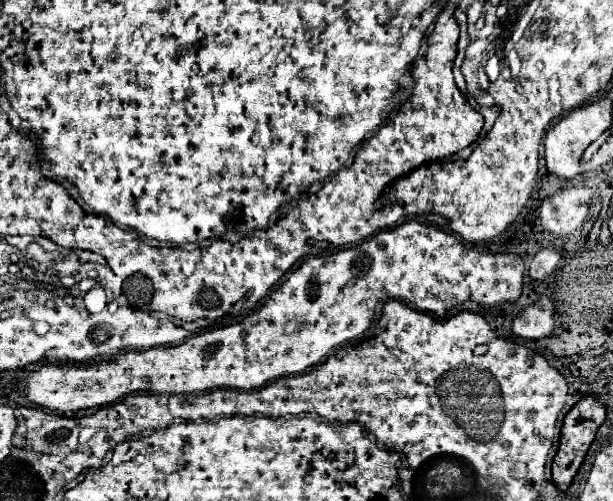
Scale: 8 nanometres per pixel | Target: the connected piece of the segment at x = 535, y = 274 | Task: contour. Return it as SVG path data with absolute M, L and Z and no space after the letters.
M542 248L542 250L534 256L534 260L532 260L532 264L530 264L530 276L532 276L534 280L544 280L544 278L548 278L548 276L552 274L552 270L556 268L558 260L560 260L560 252L556 252L556 250L552 250L552 248Z

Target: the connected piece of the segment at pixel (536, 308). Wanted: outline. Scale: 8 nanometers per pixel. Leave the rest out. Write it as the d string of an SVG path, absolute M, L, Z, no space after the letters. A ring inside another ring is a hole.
M548 298L538 300L534 306L526 308L518 318L514 318L512 330L516 336L538 340L554 330L554 310Z

